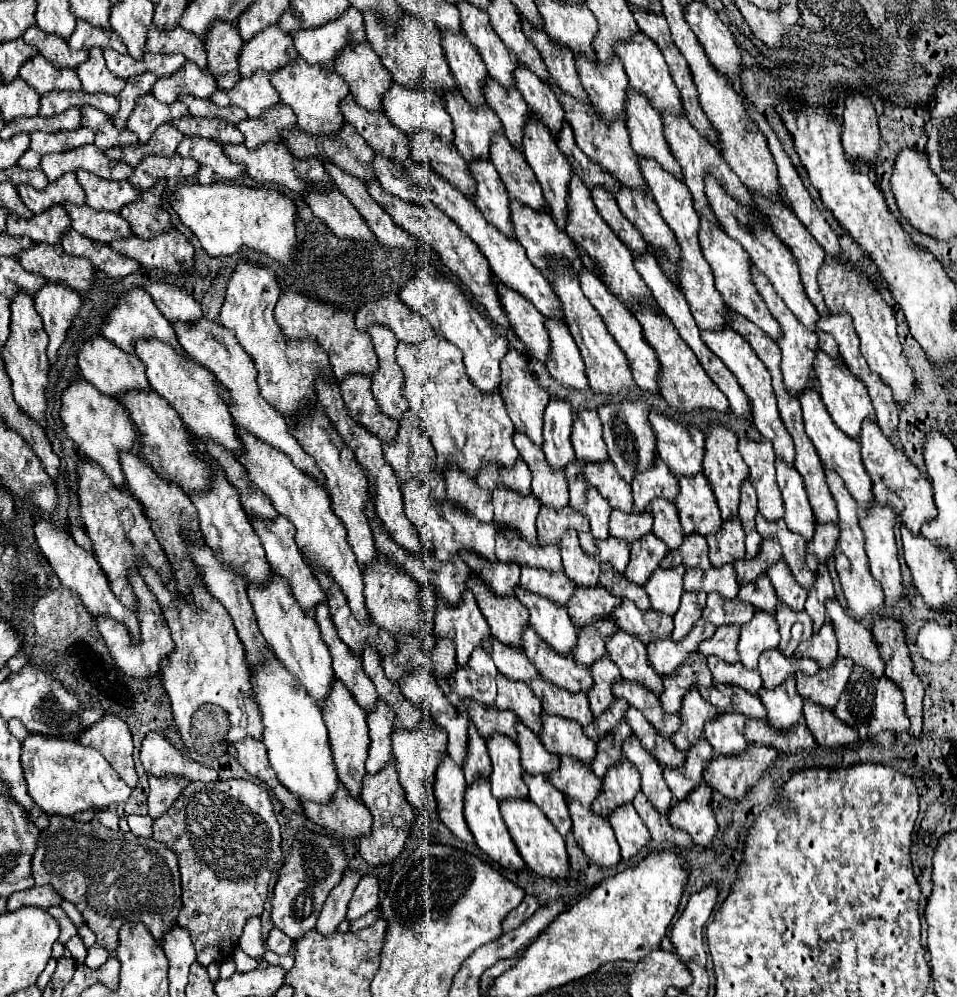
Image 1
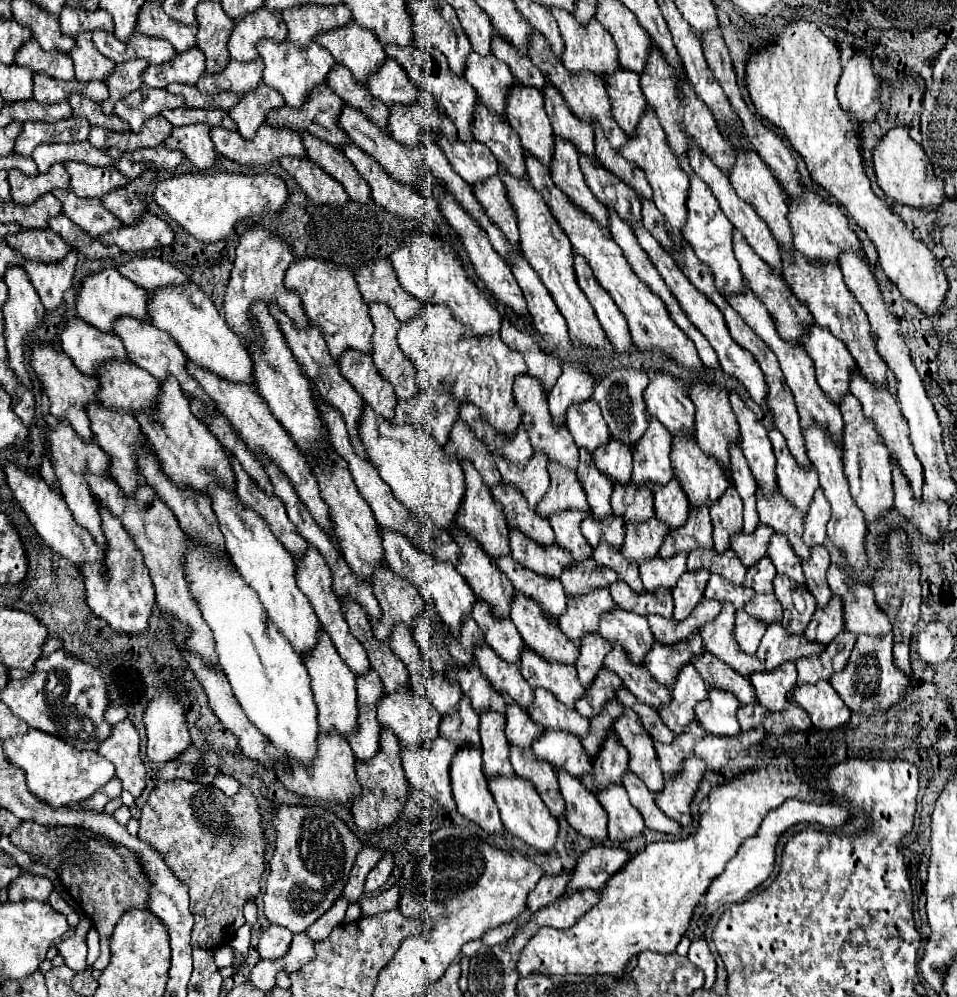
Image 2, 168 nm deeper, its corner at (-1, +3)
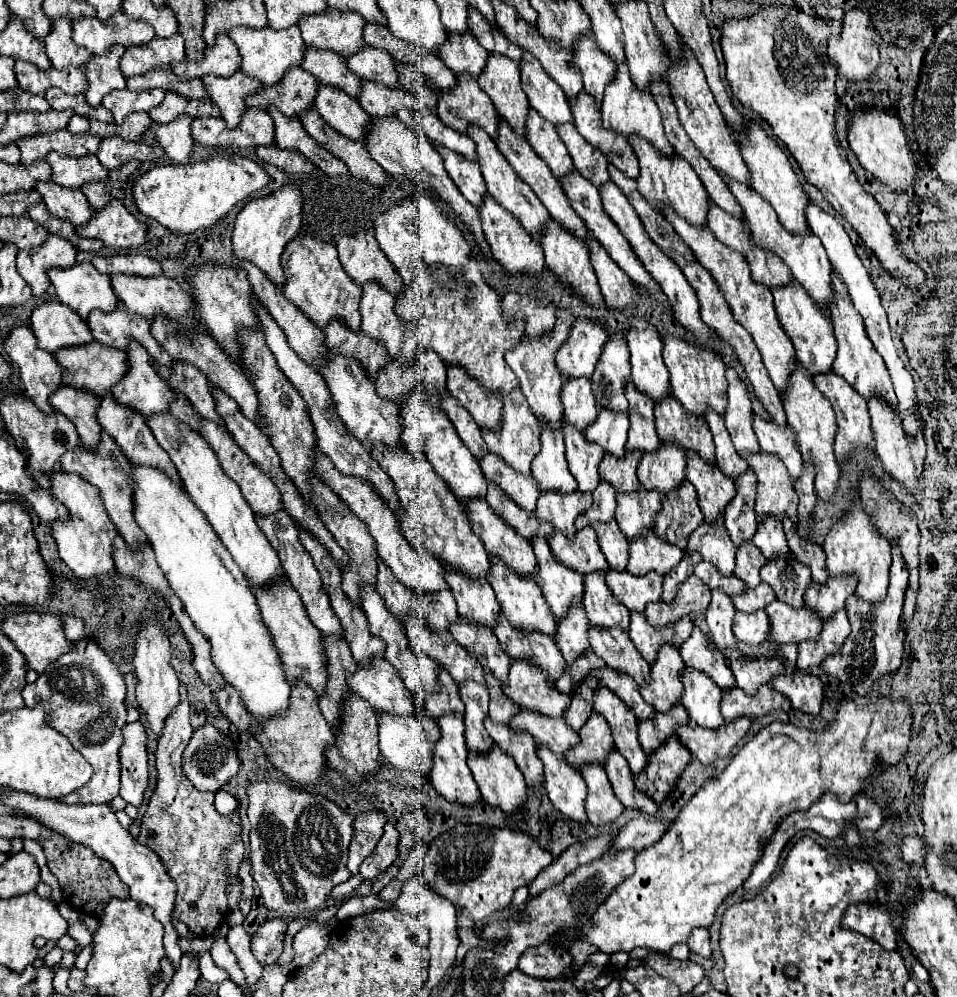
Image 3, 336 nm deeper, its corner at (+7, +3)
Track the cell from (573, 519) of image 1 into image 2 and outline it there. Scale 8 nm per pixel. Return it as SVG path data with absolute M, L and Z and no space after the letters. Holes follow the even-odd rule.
M548 465L550 471L550 489L544 495L542 503L538 505L540 517L552 517L552 513L578 509L578 511L590 511L588 501L584 497L584 491L580 491L580 481L576 479L576 473L558 465Z

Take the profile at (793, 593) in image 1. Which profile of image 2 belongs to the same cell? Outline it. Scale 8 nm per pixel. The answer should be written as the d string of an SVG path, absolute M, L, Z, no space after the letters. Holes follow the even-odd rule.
M774 533L770 539L770 547L768 547L768 557L772 559L778 575L790 577L792 581L796 581L798 585L804 585L804 573L802 573L802 563L800 559L794 555L794 551L790 549L790 543L784 535Z

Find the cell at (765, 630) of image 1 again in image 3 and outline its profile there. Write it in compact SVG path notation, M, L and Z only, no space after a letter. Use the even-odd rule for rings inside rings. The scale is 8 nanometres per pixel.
M760 583L756 589L744 589L742 593L732 597L732 603L736 607L736 611L744 611L744 613L752 613L758 609L764 609L768 603L772 603L776 599L772 587L768 583Z

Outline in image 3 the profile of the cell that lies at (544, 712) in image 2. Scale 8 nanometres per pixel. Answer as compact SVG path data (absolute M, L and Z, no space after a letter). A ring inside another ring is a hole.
M514 661L510 665L508 681L504 683L502 691L518 707L552 717L562 717L564 709L570 703L570 697L560 693L548 681L548 677L544 677L544 671L536 669L536 665L532 665L530 661Z

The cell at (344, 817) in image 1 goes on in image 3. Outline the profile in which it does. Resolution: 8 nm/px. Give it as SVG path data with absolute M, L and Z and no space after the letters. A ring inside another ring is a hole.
M290 681L292 693L290 693L290 707L284 717L270 717L268 721L262 723L262 729L256 729L254 737L262 743L268 759L282 771L286 773L292 781L302 783L302 785L312 785L320 783L320 775L326 763L326 747L334 741L332 729L322 717L318 709L318 699L308 685L296 685L296 681Z

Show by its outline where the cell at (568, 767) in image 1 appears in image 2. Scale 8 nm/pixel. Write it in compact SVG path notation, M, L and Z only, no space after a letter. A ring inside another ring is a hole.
M544 731L544 735L532 745L538 759L548 761L556 769L564 769L576 779L592 773L592 759L584 751L580 739L562 731Z

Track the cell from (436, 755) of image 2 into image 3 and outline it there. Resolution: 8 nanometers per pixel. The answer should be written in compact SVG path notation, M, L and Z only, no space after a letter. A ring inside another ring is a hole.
M424 709L416 711L412 717L394 717L390 713L378 715L378 739L382 757L392 763L396 769L410 769L414 773L428 775L432 767L432 747L438 741L440 731L436 721L424 713Z

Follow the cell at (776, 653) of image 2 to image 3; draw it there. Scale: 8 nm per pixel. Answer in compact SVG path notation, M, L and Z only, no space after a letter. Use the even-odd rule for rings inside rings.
M778 599L766 607L766 613L770 617L770 645L774 647L816 639L822 629L822 621L812 613L812 609L792 609Z

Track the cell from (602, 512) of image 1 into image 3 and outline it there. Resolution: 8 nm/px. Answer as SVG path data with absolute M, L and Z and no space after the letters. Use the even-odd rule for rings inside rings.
M566 421L562 429L564 429L564 441L566 441L566 459L572 475L578 481L578 489L582 493L586 491L592 493L600 483L598 465L604 455L604 449L600 449L600 445L592 445L590 441L584 441L584 433L580 433L578 429L572 429L572 425L568 425Z

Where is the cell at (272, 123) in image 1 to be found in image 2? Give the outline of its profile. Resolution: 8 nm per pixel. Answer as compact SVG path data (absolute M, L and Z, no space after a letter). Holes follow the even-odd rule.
M260 85L254 93L248 93L236 107L230 109L230 117L238 125L238 133L246 139L252 139L256 135L256 129L266 121L266 115L284 105L286 103L280 93L266 85Z

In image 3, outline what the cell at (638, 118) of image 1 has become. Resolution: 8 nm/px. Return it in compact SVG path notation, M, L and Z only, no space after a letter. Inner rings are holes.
M584 37L584 41L580 41L580 45L576 45L572 53L574 53L576 67L582 73L584 91L588 91L600 105L604 97L604 87L612 81L616 73L616 63L598 49L592 37Z

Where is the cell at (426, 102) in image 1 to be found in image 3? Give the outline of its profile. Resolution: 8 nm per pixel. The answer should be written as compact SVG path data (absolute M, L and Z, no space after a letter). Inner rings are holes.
M364 45L364 49L348 57L346 63L348 63L348 69L352 69L360 79L376 81L386 87L396 87L398 83L394 61L392 57L388 57L388 53L384 53L384 49Z

